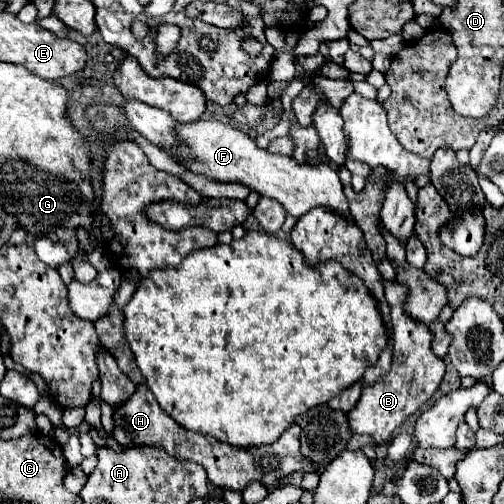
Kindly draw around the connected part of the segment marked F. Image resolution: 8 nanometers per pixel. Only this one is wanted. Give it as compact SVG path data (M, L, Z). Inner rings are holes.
M198 120L192 124L176 124L176 148L166 150L168 156L174 156L178 164L194 174L204 174L218 182L240 182L278 200L288 214L302 216L316 206L330 206L334 212L348 216L348 202L342 192L338 174L328 164L298 164L282 154L270 154L260 150L254 140L236 126L218 122L218 120Z

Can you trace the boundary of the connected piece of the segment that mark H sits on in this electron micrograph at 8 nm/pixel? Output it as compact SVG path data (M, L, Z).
M138 384L134 394L122 402L114 410L114 430L112 438L124 448L138 448L138 446L158 446L164 448L170 456L178 460L194 460L204 466L208 480L218 486L218 488L232 488L232 490L242 490L246 488L248 482L260 480L268 488L276 484L282 476L288 476L292 472L314 472L318 466L316 462L300 452L300 430L298 424L292 424L276 442L266 444L266 446L248 446L248 448L236 448L228 442L220 442L210 436L200 436L196 432L190 432L182 428L176 420L166 416L162 412L160 404L154 400L154 394L146 384Z

